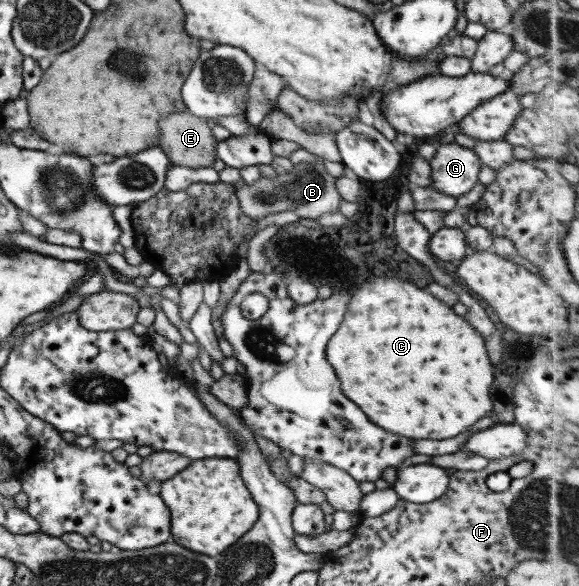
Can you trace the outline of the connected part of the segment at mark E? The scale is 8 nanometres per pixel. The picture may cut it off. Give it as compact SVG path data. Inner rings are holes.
M177 112L167 115L165 120L159 120L158 147L169 158L171 165L185 166L187 168L211 167L215 156L217 140L213 138L212 127L189 112Z

